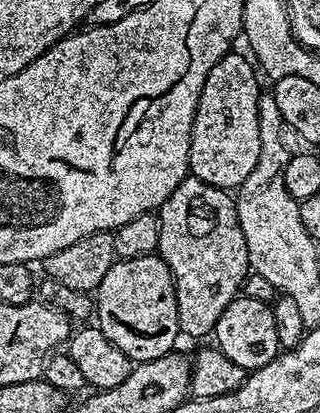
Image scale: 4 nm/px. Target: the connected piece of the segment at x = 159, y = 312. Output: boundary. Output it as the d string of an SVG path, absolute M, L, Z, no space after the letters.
M161 256L115 259L96 290L96 327L132 362L155 360L175 351L174 343L180 340L176 286Z

